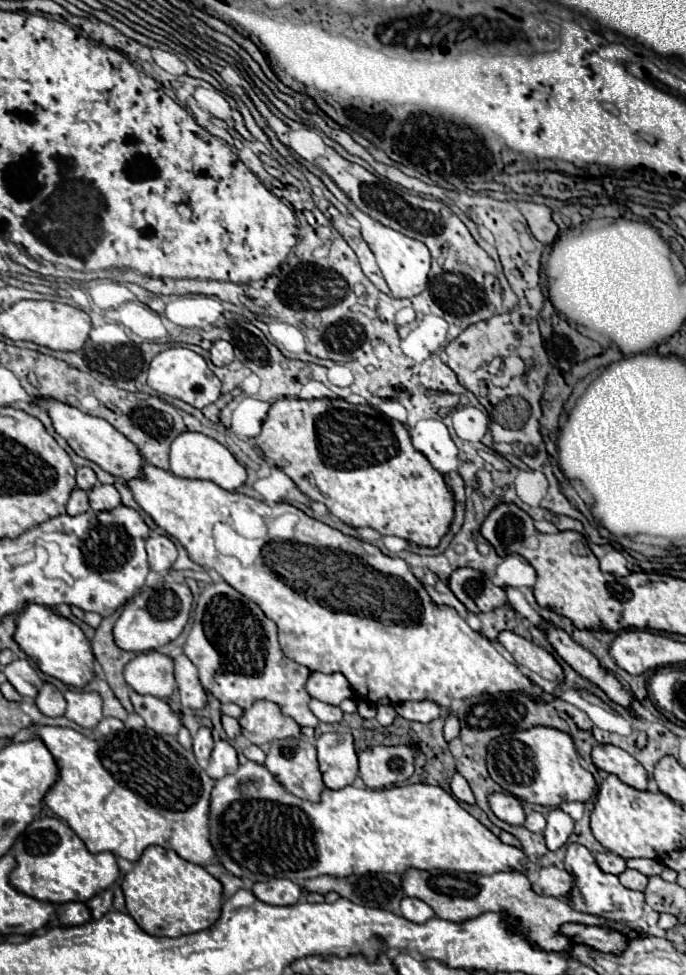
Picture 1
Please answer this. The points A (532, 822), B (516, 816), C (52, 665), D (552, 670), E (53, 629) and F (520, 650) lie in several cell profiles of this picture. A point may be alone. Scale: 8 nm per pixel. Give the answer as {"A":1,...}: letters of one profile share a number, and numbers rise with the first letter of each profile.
{"A":1,"B":2,"C":3,"D":4,"E":3,"F":4}

